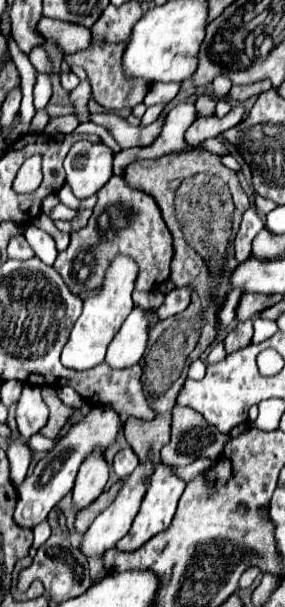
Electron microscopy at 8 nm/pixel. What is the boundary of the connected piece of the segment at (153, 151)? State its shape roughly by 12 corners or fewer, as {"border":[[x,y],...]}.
{"border":[[192,103],[168,111],[160,137],[150,147],[124,149],[114,173],[124,175],[138,159],[186,151],[184,133],[196,119]]}

